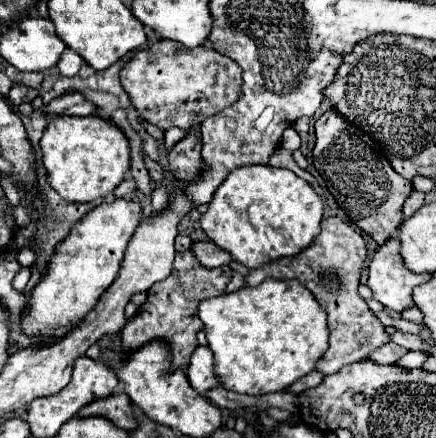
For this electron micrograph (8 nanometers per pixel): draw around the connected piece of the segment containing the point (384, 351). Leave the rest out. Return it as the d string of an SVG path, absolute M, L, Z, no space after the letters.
M385 344L383 348L375 350L375 352L369 356L369 360L377 362L377 364L395 364L395 362L397 362L401 356L405 356L405 354L407 354L405 348L401 348L401 346L397 346L397 344Z

